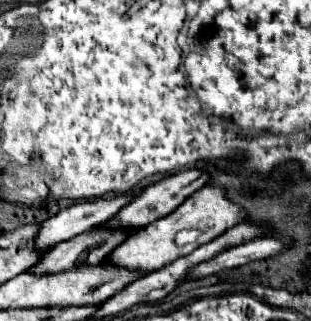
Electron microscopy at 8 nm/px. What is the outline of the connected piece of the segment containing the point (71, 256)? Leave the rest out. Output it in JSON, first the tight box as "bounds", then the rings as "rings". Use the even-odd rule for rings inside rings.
{"bounds":[29,231,127,275],"rings":[[[95,231],[77,235],[71,241],[63,241],[55,245],[51,251],[45,251],[29,273],[33,275],[55,275],[61,271],[69,271],[81,265],[99,265],[115,245],[123,243],[127,235],[115,235],[109,231]]]}

